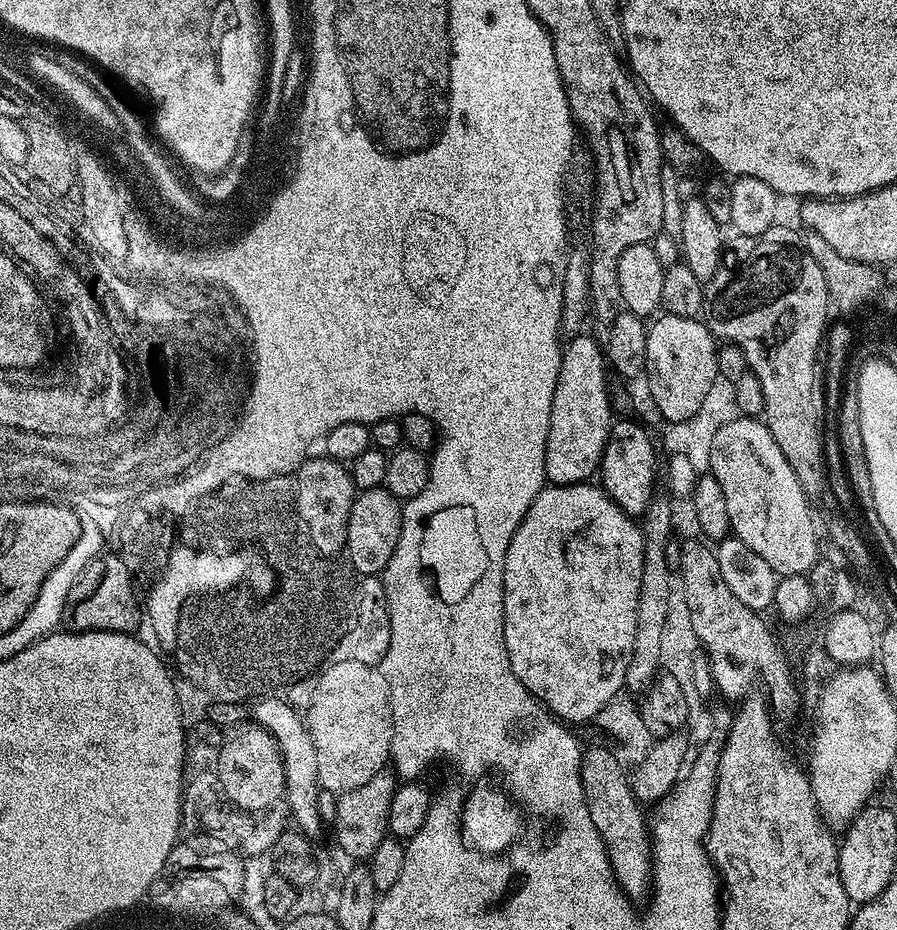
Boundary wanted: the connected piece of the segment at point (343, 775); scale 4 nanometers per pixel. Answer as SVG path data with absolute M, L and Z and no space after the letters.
M340 658L342 660L327 666L317 675L315 679L315 686L312 690L310 690L310 695L305 707L304 711L304 721L308 732L311 736L311 740L313 740L313 748L318 755L317 760L317 776L318 776L318 789L319 791L332 792L331 794L339 794L341 792L352 792L353 790L360 790L366 786L371 785L373 783L372 775L375 774L376 771L380 768L380 763L384 760L384 752L388 752L391 748L394 748L394 743L392 741L393 738L393 726L391 722L391 714L388 708L388 698L389 692L387 690L386 681L384 681L384 676L380 673L377 667L368 666L364 662L360 662L358 660L344 660L348 658Z

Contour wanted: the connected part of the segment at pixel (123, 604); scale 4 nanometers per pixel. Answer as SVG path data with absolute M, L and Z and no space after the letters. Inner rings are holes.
M86 565L74 578L66 603L66 628L69 632L127 632L135 633L140 620L136 605L137 593L132 593L133 577L120 572L100 572L100 568Z

